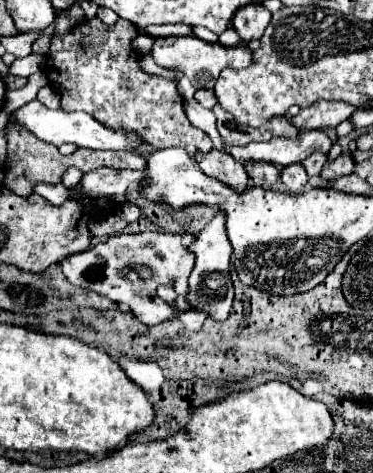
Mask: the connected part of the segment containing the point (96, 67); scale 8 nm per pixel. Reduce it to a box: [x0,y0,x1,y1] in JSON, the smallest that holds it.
[43,17,211,157]

